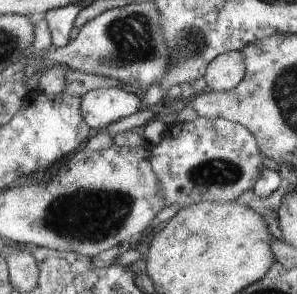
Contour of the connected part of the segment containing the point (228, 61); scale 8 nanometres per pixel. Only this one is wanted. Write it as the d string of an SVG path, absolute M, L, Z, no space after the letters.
M243 50L221 54L212 61L204 76L207 89L212 91L232 90L246 76L246 58Z

